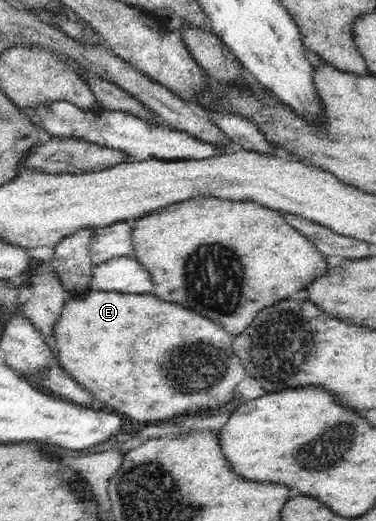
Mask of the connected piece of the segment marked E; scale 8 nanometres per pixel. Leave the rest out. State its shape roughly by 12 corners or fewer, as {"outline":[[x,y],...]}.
{"outline":[[92,289],[57,365],[116,414],[228,403],[232,335],[153,294]]}

